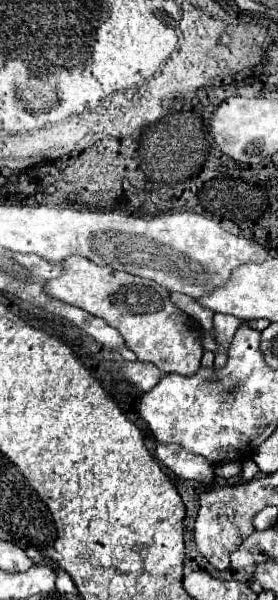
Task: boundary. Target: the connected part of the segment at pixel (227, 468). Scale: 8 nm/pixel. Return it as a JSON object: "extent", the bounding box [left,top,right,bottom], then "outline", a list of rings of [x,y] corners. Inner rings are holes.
{"extent":[215,461,241,477],"outline":[[[225,461],[225,463],[219,463],[219,465],[215,465],[215,475],[217,477],[233,477],[233,475],[237,475],[241,471],[241,465],[237,463],[237,461]]]}

